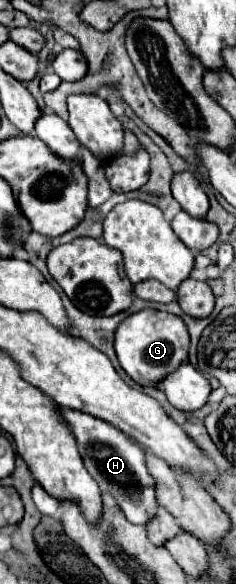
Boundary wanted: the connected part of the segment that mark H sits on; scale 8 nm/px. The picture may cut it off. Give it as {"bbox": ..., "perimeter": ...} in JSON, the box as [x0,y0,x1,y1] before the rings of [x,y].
{"bbox":[61,410,155,524],"perimeter":[[[61,410],[61,414],[73,428],[85,468],[97,480],[101,492],[109,492],[111,496],[115,496],[115,502],[121,506],[131,524],[147,524],[149,518],[155,514],[155,480],[147,472],[143,448],[137,442],[129,440],[129,436],[125,436],[123,432],[115,430],[113,424],[95,420],[95,416],[87,412]]]}

